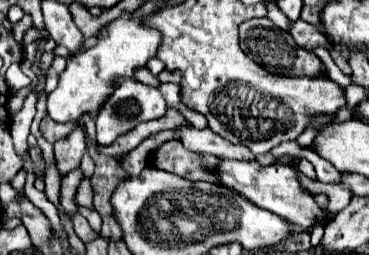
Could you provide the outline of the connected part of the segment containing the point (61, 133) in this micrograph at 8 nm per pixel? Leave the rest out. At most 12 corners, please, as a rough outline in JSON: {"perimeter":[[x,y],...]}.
{"perimeter":[[51,117],[41,121],[43,139],[55,143],[73,131],[77,123],[61,125]]}

